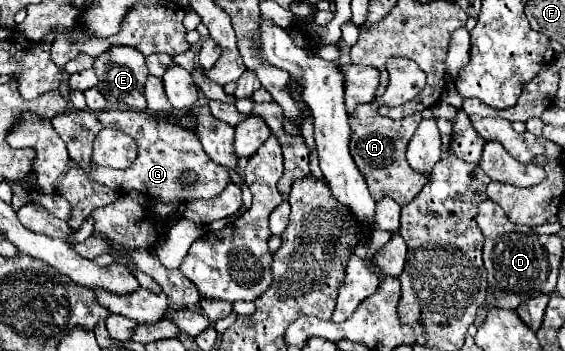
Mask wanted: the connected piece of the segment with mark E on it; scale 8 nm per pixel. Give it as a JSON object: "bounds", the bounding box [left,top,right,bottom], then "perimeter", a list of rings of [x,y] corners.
{"bounds":[94,46,148,110],"perimeter":[[[116,46],[110,52],[104,52],[94,70],[98,74],[98,88],[110,104],[122,102],[136,110],[146,108],[144,84],[148,78],[148,68],[144,64],[144,56],[134,48]]]}

